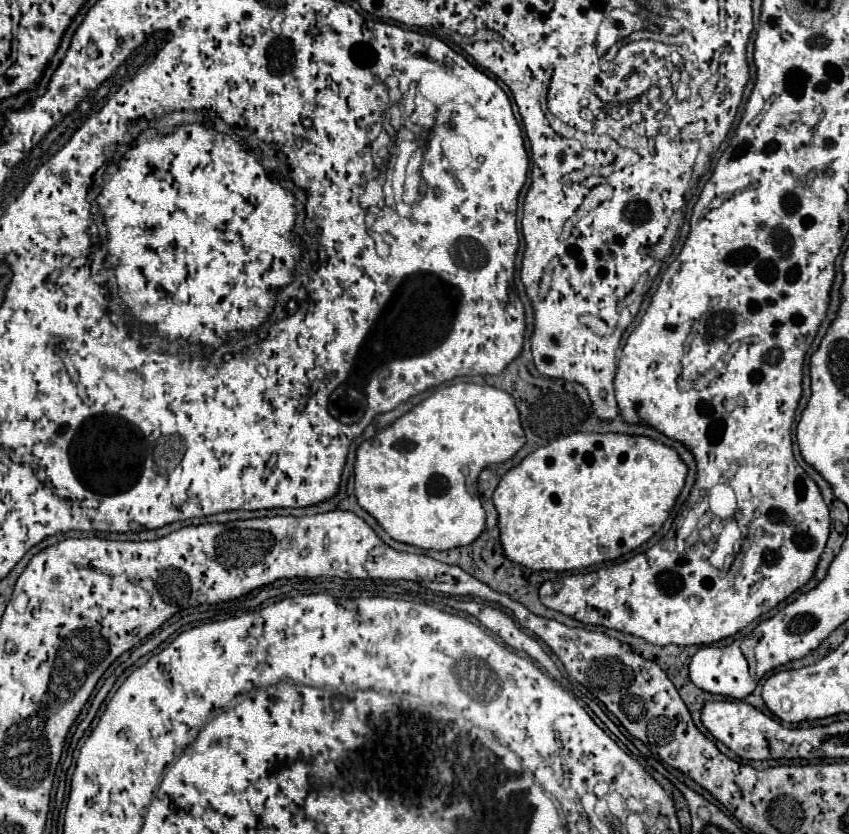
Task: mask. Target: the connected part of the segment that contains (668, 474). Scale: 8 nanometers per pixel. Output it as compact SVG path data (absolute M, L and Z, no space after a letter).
M576 432L572 436L564 436L560 440L554 440L548 446L542 446L538 450L534 450L530 456L526 456L522 460L522 464L514 466L510 472L506 472L494 492L494 506L498 510L498 526L500 526L500 540L504 546L504 554L514 562L514 564L522 564L526 568L532 570L552 570L552 572L568 572L568 570L582 570L600 562L608 562L608 560L616 560L636 548L640 548L644 542L648 542L666 522L666 518L670 516L670 510L676 502L676 498L680 496L680 490L684 488L686 482L686 474L688 474L688 466L686 462L680 458L680 454L662 444L660 440L648 438L648 436L628 436L628 434L596 434L596 432Z

